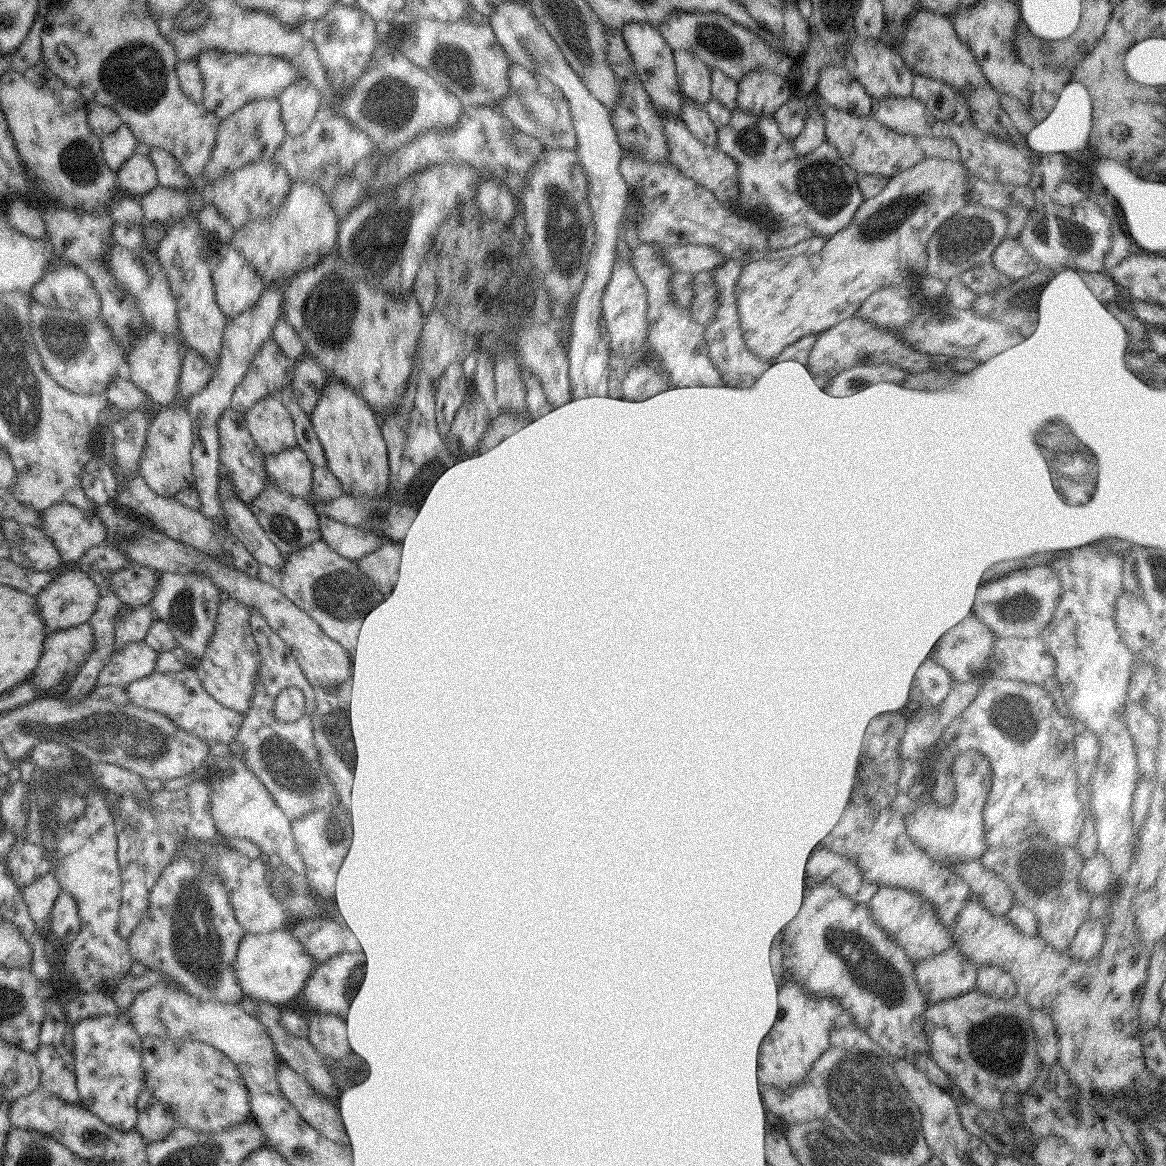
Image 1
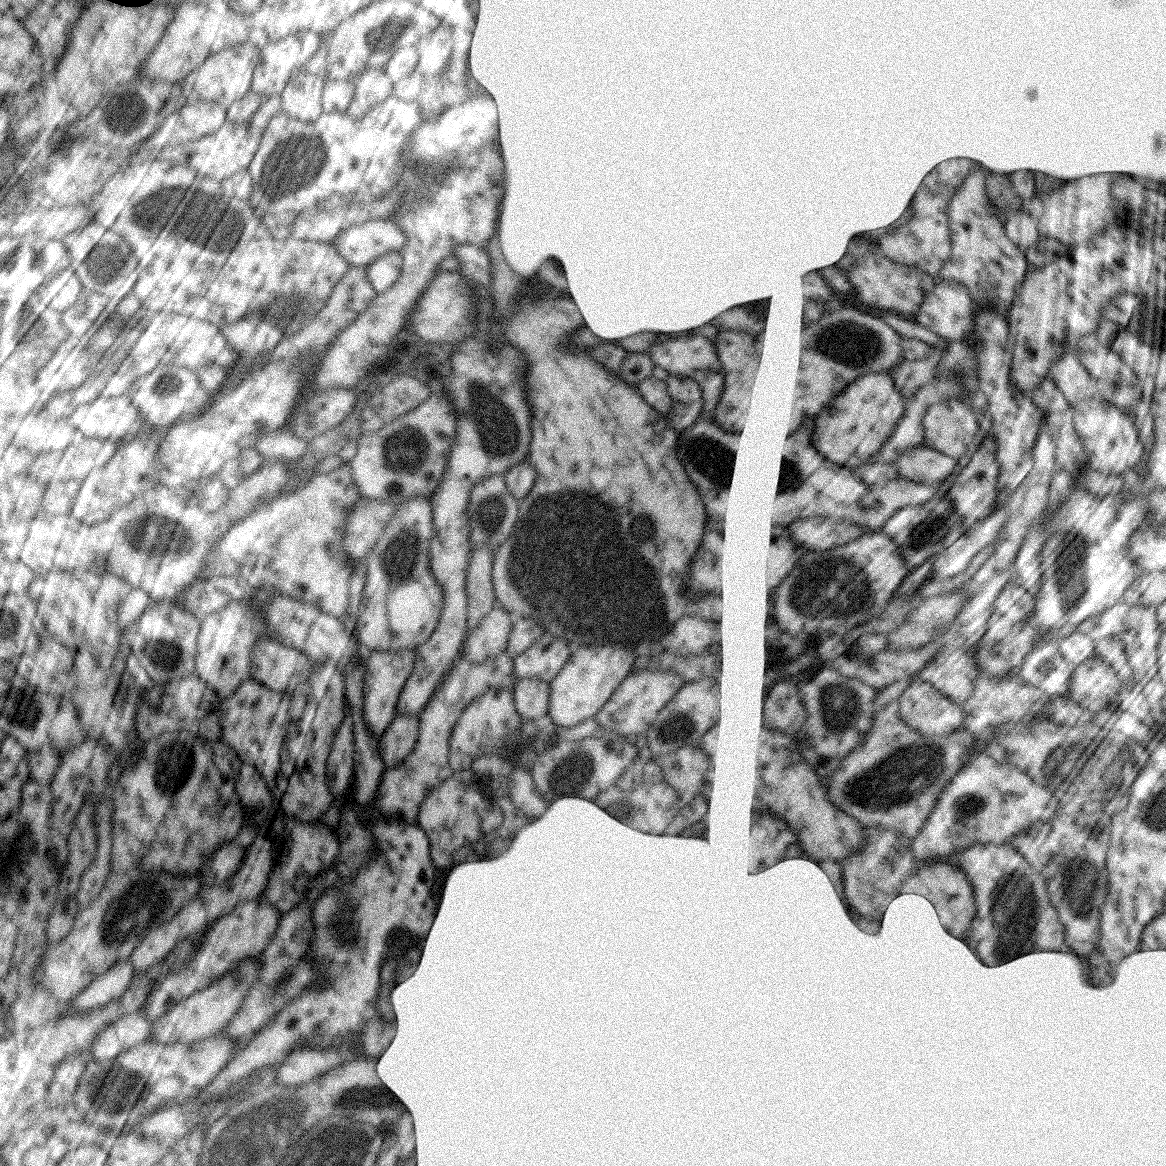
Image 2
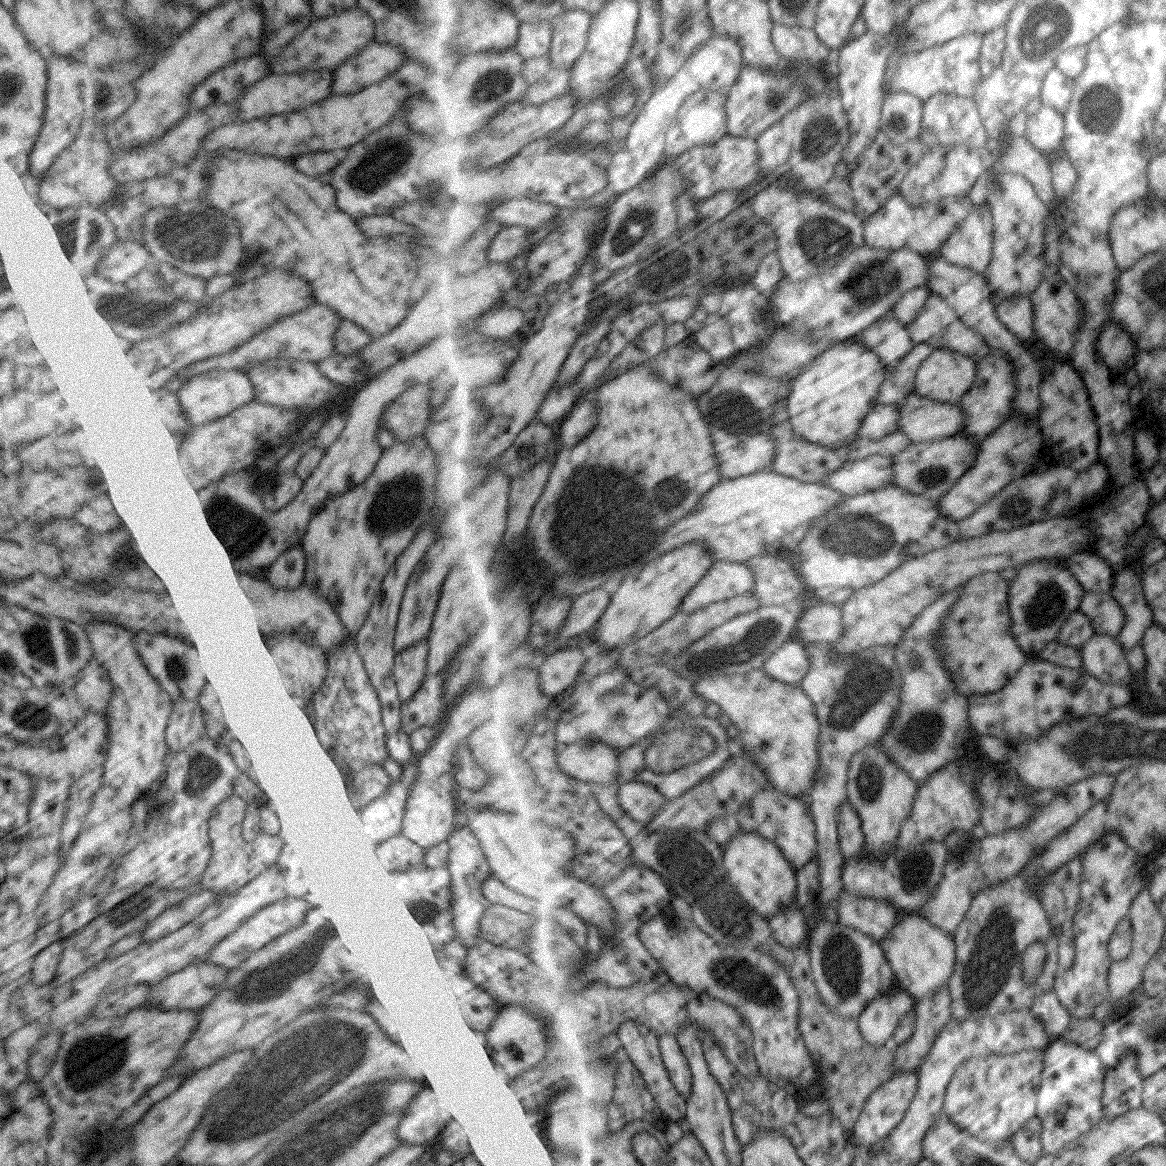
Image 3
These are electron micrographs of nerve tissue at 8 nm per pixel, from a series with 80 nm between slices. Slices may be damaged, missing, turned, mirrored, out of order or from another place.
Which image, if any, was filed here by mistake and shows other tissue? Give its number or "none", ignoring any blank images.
none

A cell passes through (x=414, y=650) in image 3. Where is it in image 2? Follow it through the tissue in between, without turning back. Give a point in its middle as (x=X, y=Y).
(x=386, y=676)

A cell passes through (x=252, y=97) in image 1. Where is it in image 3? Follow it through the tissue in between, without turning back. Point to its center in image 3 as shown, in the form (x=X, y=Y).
(x=954, y=68)

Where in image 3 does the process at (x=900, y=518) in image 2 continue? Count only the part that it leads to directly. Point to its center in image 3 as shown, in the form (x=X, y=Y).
(x=927, y=469)

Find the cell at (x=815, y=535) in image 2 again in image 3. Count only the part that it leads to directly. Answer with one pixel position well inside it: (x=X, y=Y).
(x=859, y=477)

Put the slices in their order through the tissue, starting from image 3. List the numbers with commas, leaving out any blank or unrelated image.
3, 1, 2

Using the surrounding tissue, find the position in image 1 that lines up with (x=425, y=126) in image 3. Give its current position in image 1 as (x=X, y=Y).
(x=801, y=155)

